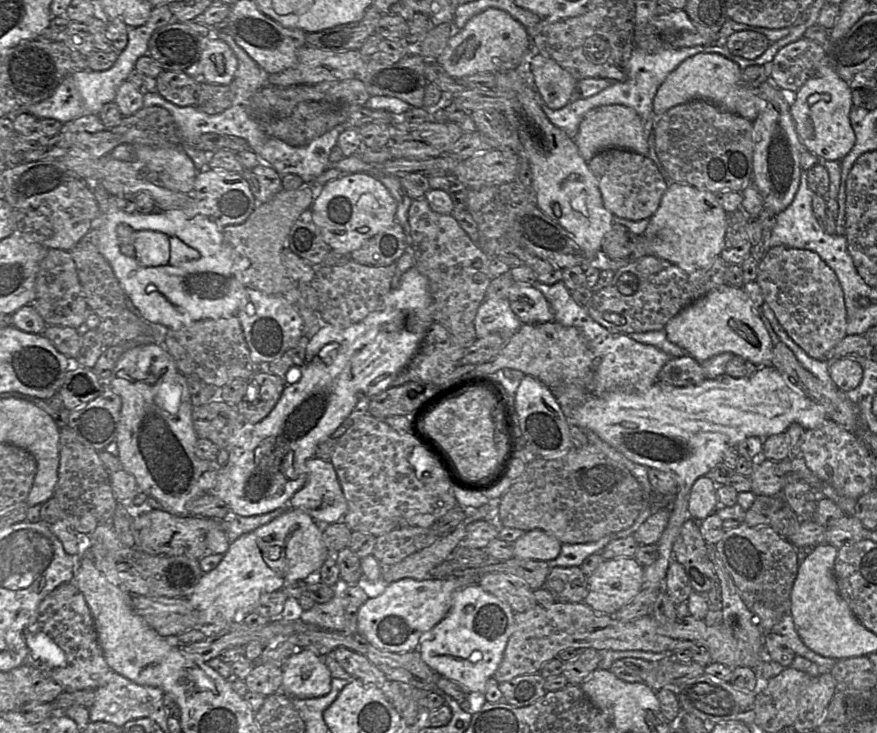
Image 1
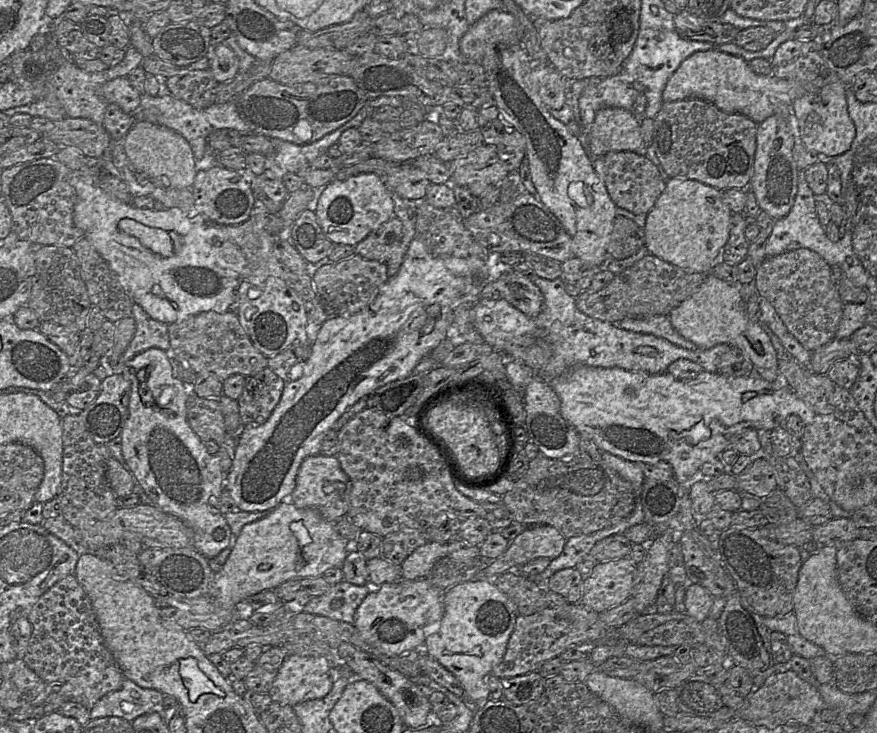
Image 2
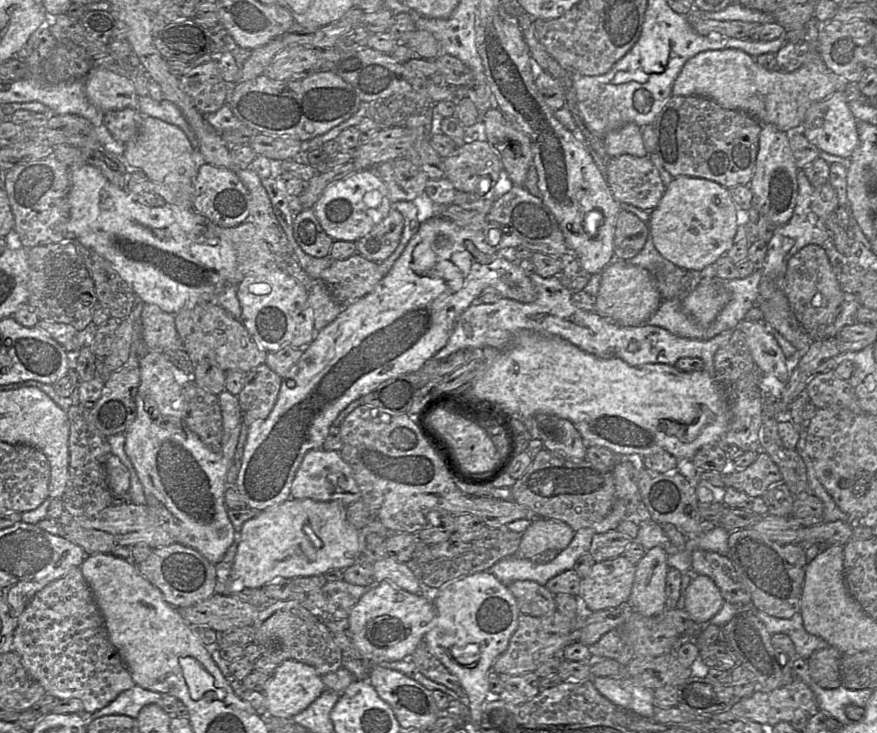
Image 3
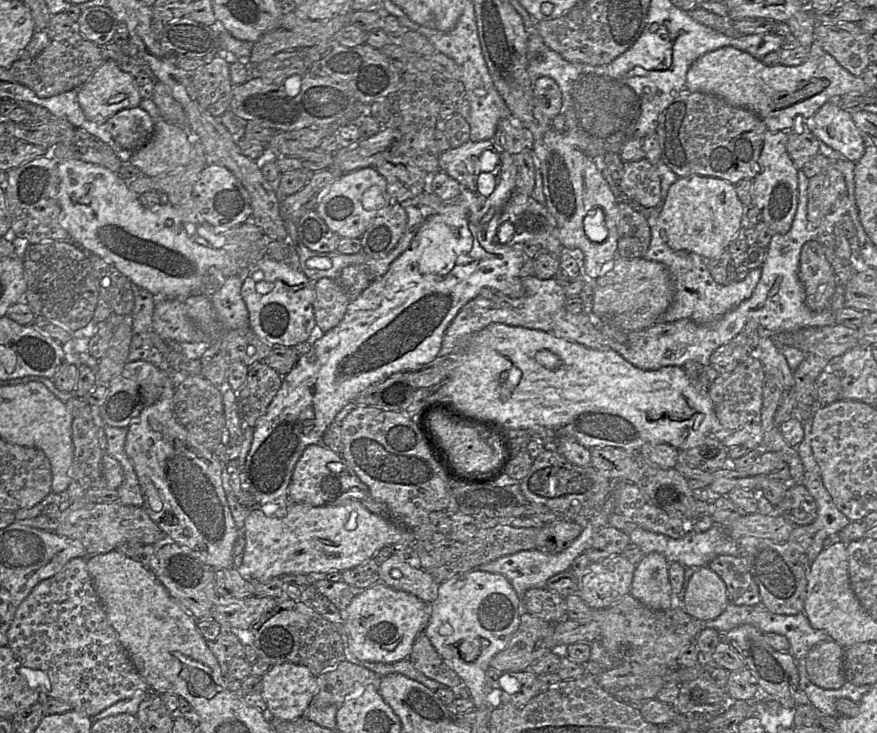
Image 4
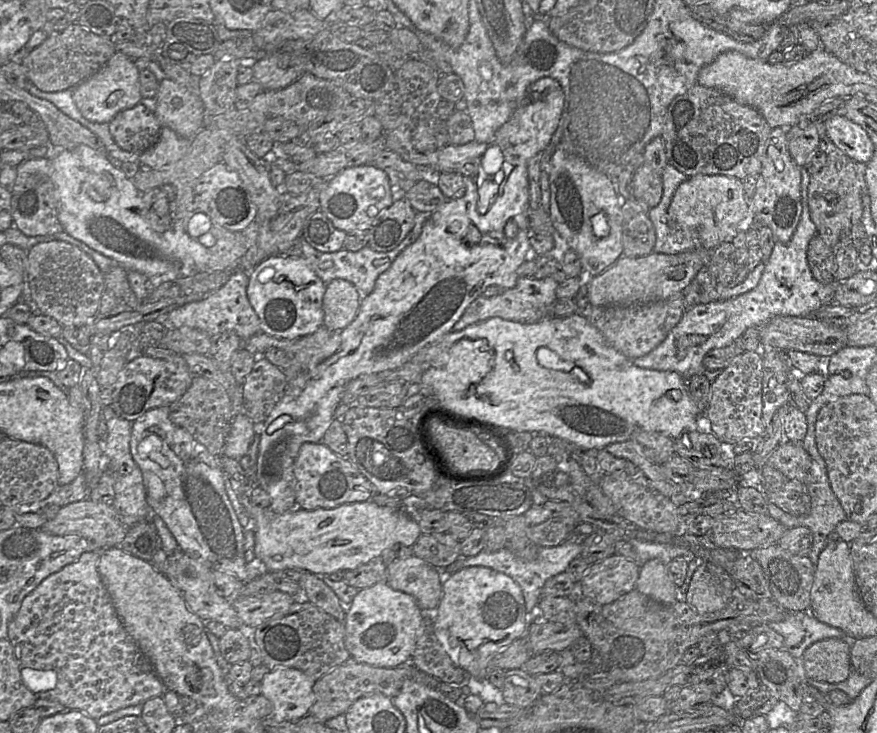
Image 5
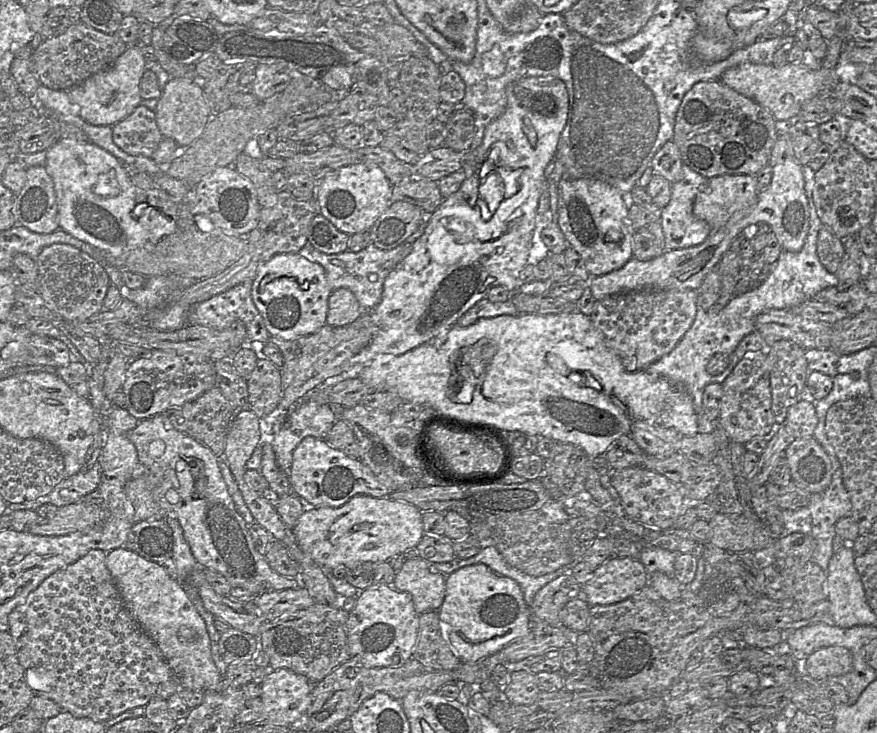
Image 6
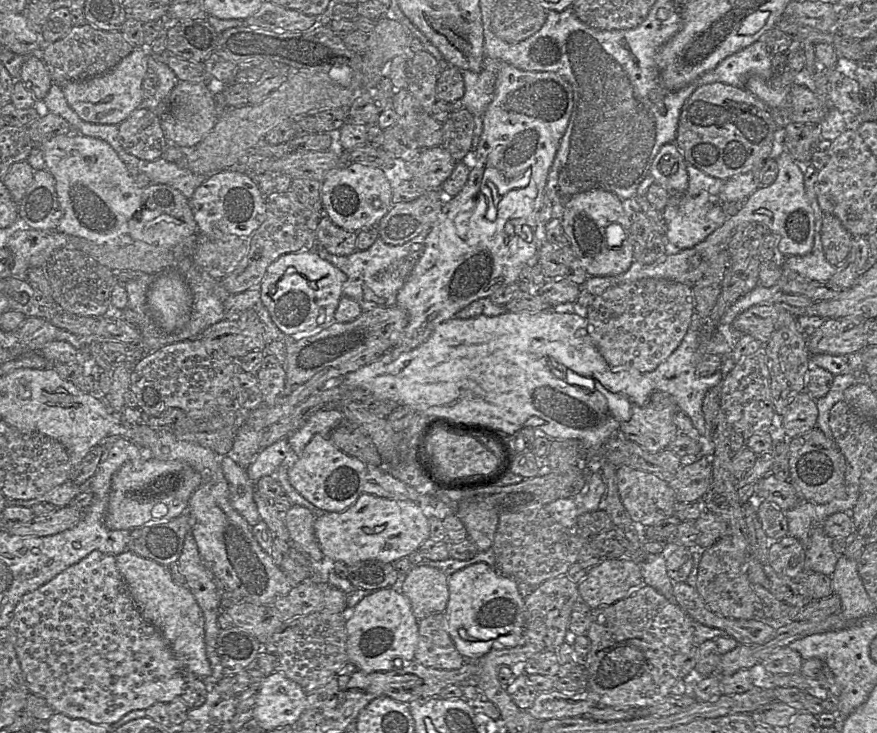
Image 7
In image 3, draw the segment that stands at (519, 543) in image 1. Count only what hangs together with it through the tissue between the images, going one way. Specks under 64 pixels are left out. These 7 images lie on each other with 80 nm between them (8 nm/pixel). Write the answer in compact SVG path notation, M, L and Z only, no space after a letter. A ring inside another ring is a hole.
M537 518L522 534L515 556L532 559L547 550L564 550L572 541L575 531L566 523Z

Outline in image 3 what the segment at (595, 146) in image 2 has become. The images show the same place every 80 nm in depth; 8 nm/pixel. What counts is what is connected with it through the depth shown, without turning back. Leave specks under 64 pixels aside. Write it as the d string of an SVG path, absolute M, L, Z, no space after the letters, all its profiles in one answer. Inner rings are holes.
M634 123L610 131L604 136L603 142L611 158L624 154L636 157L648 156L643 143L642 127Z

